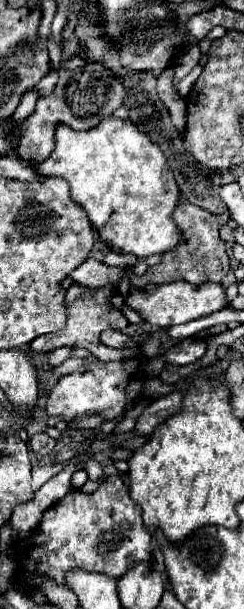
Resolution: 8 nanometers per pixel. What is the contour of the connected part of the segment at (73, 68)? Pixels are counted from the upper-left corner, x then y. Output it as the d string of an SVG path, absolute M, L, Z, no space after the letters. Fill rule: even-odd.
M81 57L67 61L59 69L59 81L55 91L49 97L39 97L35 113L25 121L23 137L17 147L17 157L29 163L45 161L55 149L55 127L59 123L69 125L75 131L87 131L97 127L103 119L111 117L111 113L121 105L125 97L125 89L117 77L109 73L109 69L101 63L91 63Z

